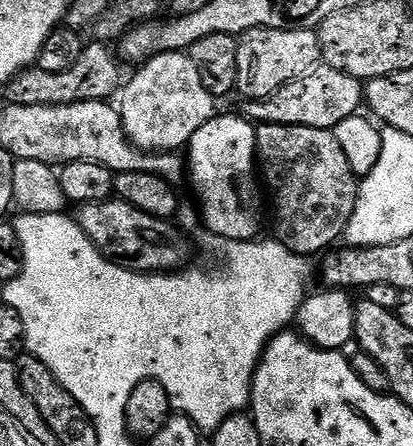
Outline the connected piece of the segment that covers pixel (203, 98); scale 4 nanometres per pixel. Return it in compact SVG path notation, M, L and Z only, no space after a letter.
M161 53L150 57L121 90L122 126L130 142L147 151L178 151L189 146L192 135L215 116L215 98L200 83L200 74L186 53Z

